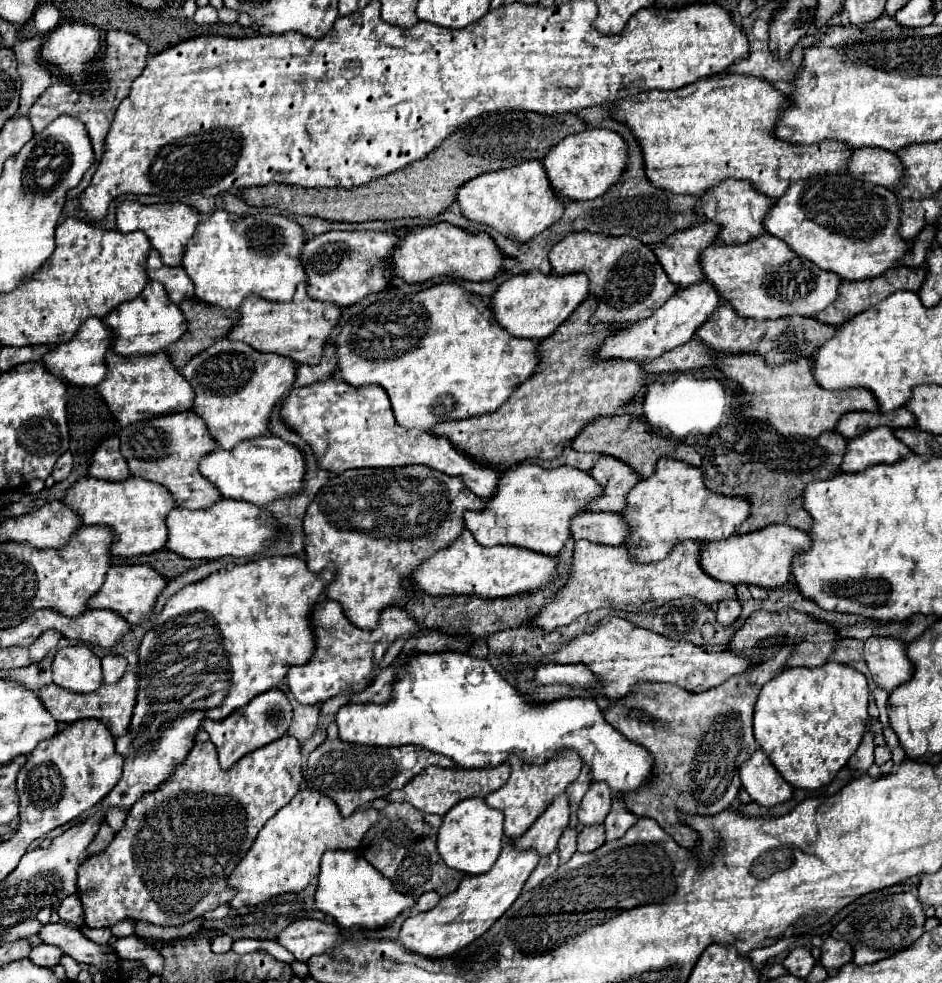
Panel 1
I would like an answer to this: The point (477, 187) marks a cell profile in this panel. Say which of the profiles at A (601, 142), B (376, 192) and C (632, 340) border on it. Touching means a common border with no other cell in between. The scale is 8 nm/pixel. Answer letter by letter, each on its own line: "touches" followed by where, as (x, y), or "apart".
A: touches (550, 181)
B: touches (493, 171)
C: apart

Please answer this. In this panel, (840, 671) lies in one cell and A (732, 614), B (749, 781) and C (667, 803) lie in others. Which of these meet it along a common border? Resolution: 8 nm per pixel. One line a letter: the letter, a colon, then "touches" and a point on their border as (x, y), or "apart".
A: apart
B: touches (776, 768)
C: touches (755, 705)

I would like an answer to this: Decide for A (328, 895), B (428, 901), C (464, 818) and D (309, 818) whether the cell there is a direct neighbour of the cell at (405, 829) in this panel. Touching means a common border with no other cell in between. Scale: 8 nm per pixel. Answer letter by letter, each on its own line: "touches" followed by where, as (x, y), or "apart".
A: touches (384, 876)
B: touches (430, 891)
C: touches (440, 854)
D: touches (369, 829)

